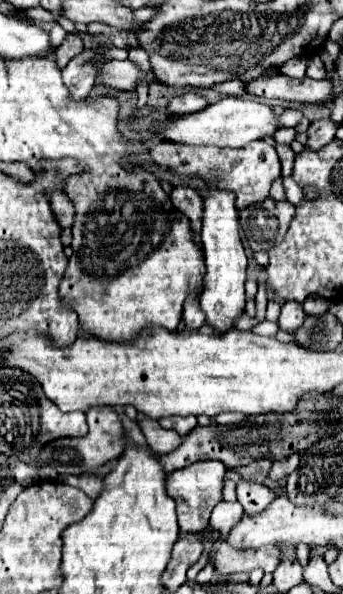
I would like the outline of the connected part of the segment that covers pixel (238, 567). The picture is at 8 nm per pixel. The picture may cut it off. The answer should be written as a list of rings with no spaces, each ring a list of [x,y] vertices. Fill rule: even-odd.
[[[222,541],[222,545],[214,551],[210,561],[214,569],[222,575],[252,569],[264,569],[272,573],[280,561],[280,549],[274,545],[262,549],[234,549],[232,545],[226,545],[226,541]]]

